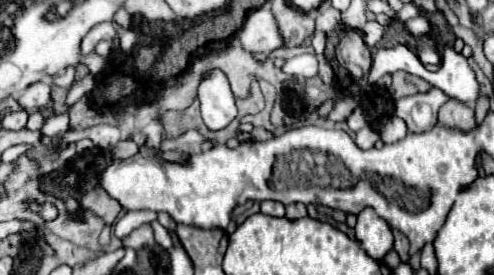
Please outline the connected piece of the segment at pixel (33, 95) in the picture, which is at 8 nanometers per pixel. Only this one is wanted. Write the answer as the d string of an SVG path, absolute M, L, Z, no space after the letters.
M34 83L30 85L20 97L18 97L20 107L24 109L42 109L42 107L50 107L50 87L46 83Z

